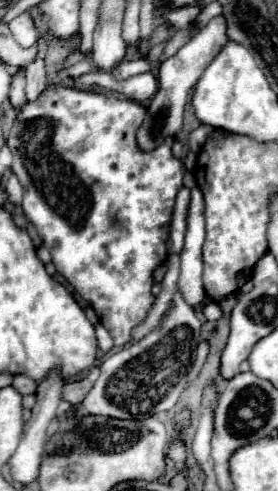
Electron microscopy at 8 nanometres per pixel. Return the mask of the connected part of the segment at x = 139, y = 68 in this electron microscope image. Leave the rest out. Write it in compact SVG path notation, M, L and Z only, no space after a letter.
M138 59L138 61L126 61L122 63L122 67L118 67L118 71L114 71L114 77L118 81L126 81L130 77L136 77L136 75L142 75L150 71L150 63L144 61L144 59Z

